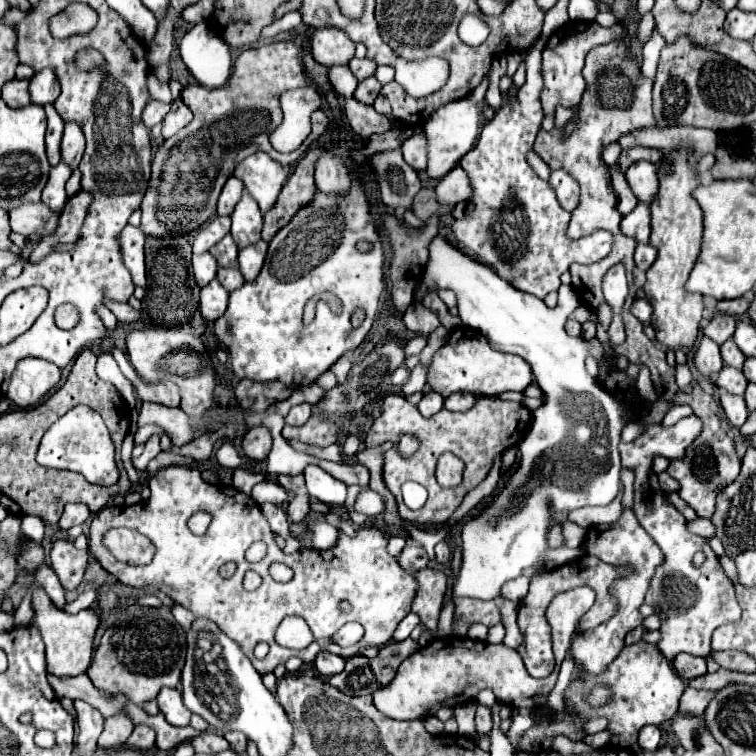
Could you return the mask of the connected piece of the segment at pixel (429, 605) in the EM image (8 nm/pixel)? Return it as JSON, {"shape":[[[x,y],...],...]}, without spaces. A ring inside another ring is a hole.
{"shape":[[[426,567],[422,571],[414,571],[414,579],[418,581],[418,589],[412,603],[412,611],[430,631],[436,631],[438,615],[446,593],[446,575],[442,569]]]}

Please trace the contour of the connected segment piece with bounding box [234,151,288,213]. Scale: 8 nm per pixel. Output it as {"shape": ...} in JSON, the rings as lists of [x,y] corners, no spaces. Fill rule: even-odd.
{"shape":[[[258,151],[246,157],[242,163],[238,163],[238,167],[234,169],[234,177],[238,177],[244,183],[248,193],[256,199],[260,211],[266,213],[276,203],[288,173],[278,161]]]}

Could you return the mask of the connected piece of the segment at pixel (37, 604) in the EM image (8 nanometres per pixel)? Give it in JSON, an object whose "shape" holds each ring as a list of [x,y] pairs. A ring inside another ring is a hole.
{"shape":[[[42,589],[34,591],[34,617],[32,623],[38,625],[42,639],[46,643],[46,665],[48,665],[48,673],[54,677],[74,677],[80,673],[86,673],[90,659],[92,659],[92,641],[98,629],[98,609],[90,607],[80,611],[78,615],[68,615],[62,613],[60,609],[56,609],[50,599],[46,597],[46,593]]]}

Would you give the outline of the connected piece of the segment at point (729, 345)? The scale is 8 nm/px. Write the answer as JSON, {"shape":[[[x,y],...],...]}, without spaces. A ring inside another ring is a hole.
{"shape":[[[728,339],[726,343],[722,343],[722,345],[720,345],[720,351],[722,351],[722,359],[724,359],[726,365],[732,365],[732,367],[736,367],[736,369],[742,369],[746,357],[744,357],[744,353],[736,347],[736,343],[734,343],[732,339]]]}

